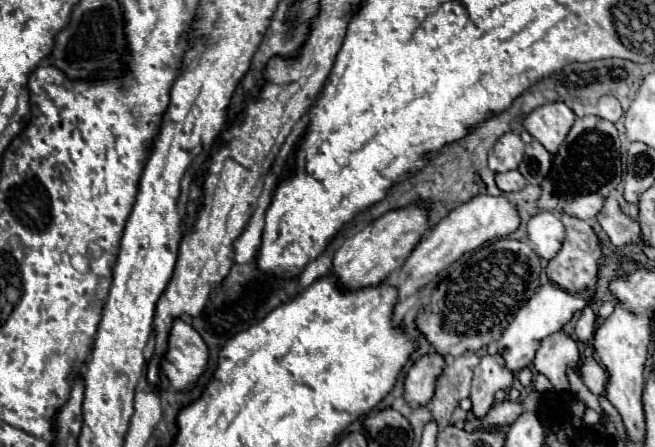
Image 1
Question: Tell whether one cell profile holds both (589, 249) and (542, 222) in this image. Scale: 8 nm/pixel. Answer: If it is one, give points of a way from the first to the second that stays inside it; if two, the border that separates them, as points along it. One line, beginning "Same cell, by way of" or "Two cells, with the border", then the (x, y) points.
Two cells, with the border (545, 263), (548, 263), (557, 255), (566, 237), (565, 226), (557, 212)

